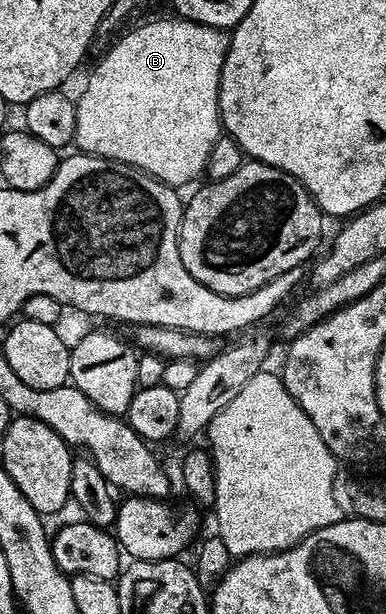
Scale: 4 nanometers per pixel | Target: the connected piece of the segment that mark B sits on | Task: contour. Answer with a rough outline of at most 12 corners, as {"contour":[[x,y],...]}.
{"contour":[[124,31],[78,97],[74,147],[172,186],[221,134],[231,37]]}

